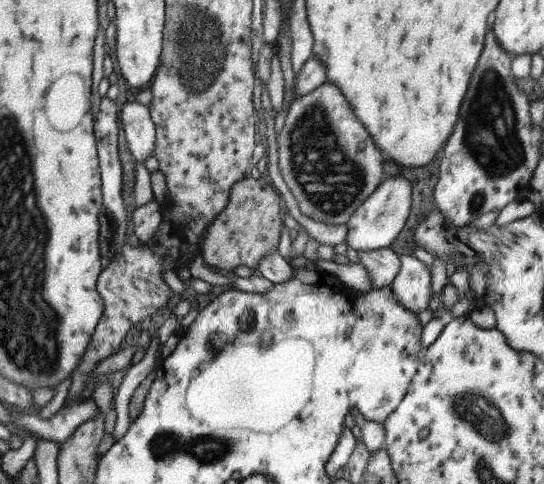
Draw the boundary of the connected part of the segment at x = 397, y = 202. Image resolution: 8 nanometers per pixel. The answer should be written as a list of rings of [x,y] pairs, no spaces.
[[[401,177],[383,179],[375,191],[355,208],[346,222],[347,231],[344,240],[346,247],[351,247],[356,252],[388,248],[408,219],[410,199],[411,185],[405,179]]]

